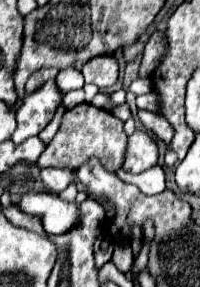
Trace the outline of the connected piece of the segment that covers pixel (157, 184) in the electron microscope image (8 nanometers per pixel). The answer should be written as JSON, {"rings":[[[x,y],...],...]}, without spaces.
{"rings":[[[151,168],[151,172],[145,172],[145,178],[139,178],[135,174],[129,174],[125,170],[117,170],[115,172],[123,182],[131,182],[135,184],[143,194],[147,196],[153,196],[153,194],[159,194],[165,190],[165,174],[161,168]]]}

